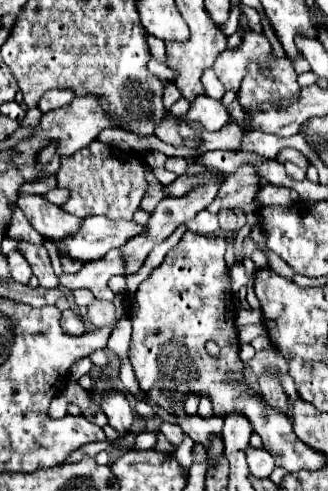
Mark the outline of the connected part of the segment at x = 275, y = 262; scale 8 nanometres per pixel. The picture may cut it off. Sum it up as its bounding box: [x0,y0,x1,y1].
[266,251,296,279]

